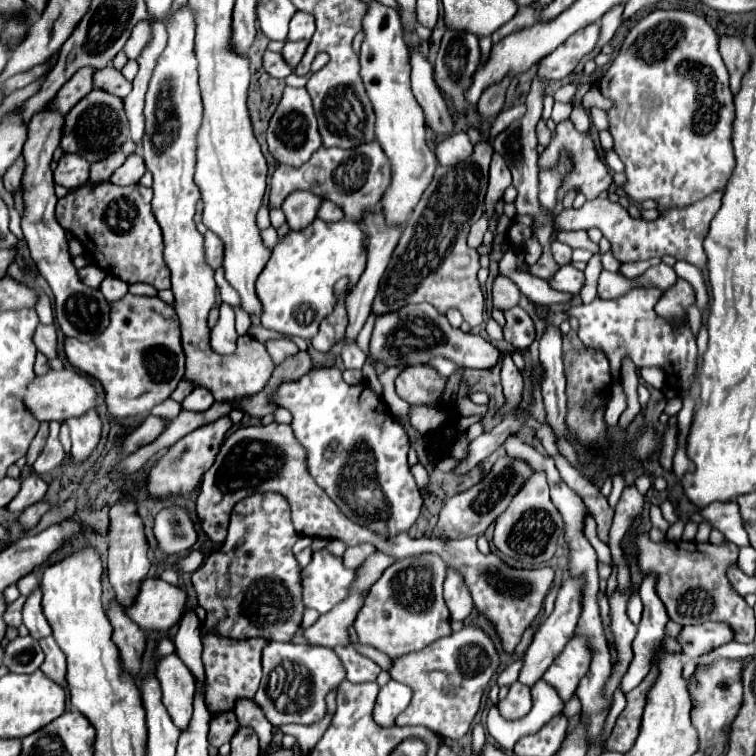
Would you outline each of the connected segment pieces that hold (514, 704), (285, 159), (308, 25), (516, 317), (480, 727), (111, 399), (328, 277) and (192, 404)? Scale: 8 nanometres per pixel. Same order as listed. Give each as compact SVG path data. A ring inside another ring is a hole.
M513 683L509 695L499 701L499 713L505 719L521 719L532 708L531 688L523 683Z
M285 87L283 99L279 101L277 111L267 129L267 145L269 145L269 153L275 157L277 163L291 165L291 167L307 163L309 157L323 145L321 135L317 131L317 119L315 119L311 97L309 97L307 89Z
M297 11L289 23L289 41L299 41L299 39L311 39L315 33L315 19L311 13Z
M511 307L505 311L505 319L507 319L503 327L505 341L519 351L527 349L535 341L535 323L531 315L521 307Z
M479 721L473 729L473 751L481 749L481 745L486 742L486 730L485 725Z
M127 293L123 299L111 303L111 323L95 341L81 343L71 337L63 337L63 353L71 367L95 377L103 385L107 413L119 419L149 415L155 405L163 403L175 391L185 373L185 355L181 349L179 321L175 309L163 303L159 297L139 297Z
M315 219L301 231L289 231L273 247L271 257L257 279L257 297L263 305L261 325L285 335L311 339L319 323L333 311L333 285L343 275L353 275L355 269L365 269L365 233L355 221L341 219L327 223Z
M195 387L181 403L183 409L189 409L189 411L207 411L211 405L213 405L213 395L211 391L207 391L205 387Z

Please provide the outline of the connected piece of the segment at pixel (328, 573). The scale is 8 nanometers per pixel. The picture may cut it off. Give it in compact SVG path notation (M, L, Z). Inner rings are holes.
M327 549L313 553L311 563L301 571L303 605L315 611L329 613L347 593L355 581L357 569L343 565L343 557L335 557Z

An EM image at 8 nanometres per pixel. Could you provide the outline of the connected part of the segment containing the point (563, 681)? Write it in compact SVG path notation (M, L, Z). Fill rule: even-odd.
M575 635L553 659L541 679L559 693L563 703L567 703L575 695L577 683L583 679L583 675L587 675L591 667L591 657L591 643L585 641L583 635Z

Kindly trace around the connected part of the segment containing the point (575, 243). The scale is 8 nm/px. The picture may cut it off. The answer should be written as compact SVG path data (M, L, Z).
M578 230L578 231L560 231L557 233L557 239L562 243L571 245L573 249L575 247L583 247L583 249L589 249L593 253L599 251L599 245L595 245L589 237L587 237L587 231Z

